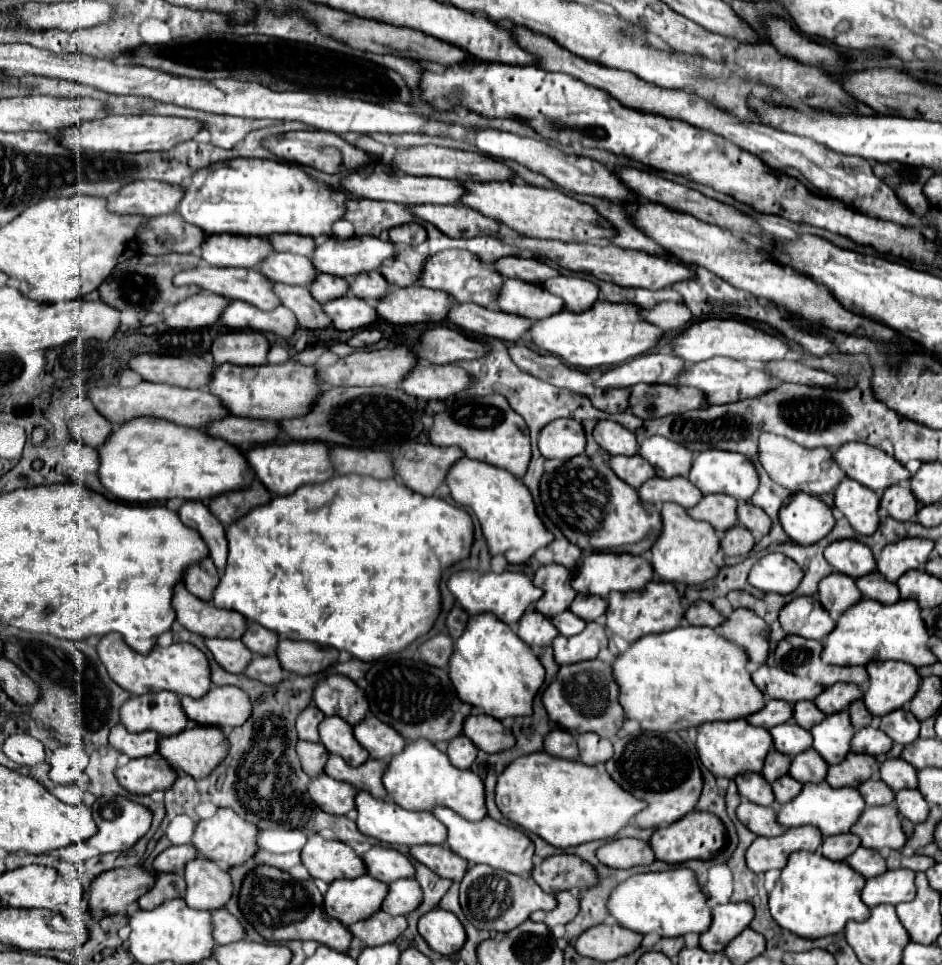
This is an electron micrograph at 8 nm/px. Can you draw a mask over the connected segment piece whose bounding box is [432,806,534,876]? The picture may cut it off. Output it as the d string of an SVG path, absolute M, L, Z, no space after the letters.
M444 806L434 808L432 812L446 828L448 828L448 840L446 844L464 860L470 862L470 866L474 864L488 864L492 868L498 870L506 870L506 872L514 872L518 876L528 876L532 872L532 856L534 856L534 842L518 828L500 824L496 820L492 820L490 816L486 816L480 822L470 822L466 818L462 818L460 814L456 814L454 810L448 810Z

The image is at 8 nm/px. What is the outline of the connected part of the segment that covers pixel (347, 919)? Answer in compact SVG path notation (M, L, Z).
M368 874L356 880L336 880L324 894L324 910L330 918L336 918L340 924L350 926L354 922L370 918L376 910L380 910L386 894L388 886L370 878Z

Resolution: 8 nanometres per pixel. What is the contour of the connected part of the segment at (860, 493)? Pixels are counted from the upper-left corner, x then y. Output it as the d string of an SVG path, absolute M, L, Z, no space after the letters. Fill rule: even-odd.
M842 480L834 494L836 508L844 512L858 534L874 534L880 524L880 496L856 480Z

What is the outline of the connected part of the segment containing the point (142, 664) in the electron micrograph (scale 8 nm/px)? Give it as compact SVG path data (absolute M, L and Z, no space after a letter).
M108 634L100 640L98 644L98 656L102 660L102 664L106 666L110 678L114 678L114 682L118 682L118 686L122 686L124 690L128 690L130 694L148 694L148 692L162 692L162 690L170 690L178 696L190 696L190 698L202 698L210 688L212 688L212 680L210 680L210 664L204 652L200 652L196 646L192 644L172 644L168 648L156 646L148 656L134 652L120 634Z

